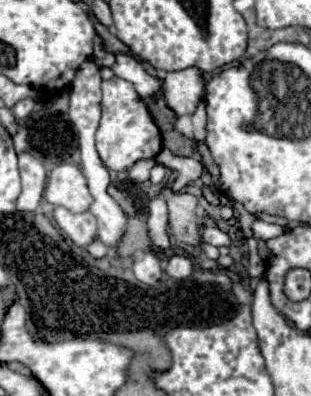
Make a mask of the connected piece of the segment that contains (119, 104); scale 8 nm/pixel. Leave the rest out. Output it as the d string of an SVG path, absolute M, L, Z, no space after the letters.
M120 77L102 81L102 119L96 133L96 149L102 163L112 171L128 171L136 161L158 155L160 143L160 131L132 83Z

